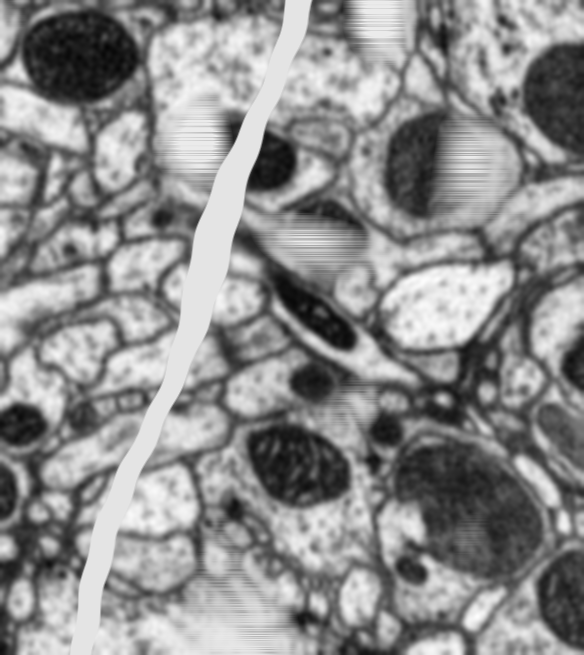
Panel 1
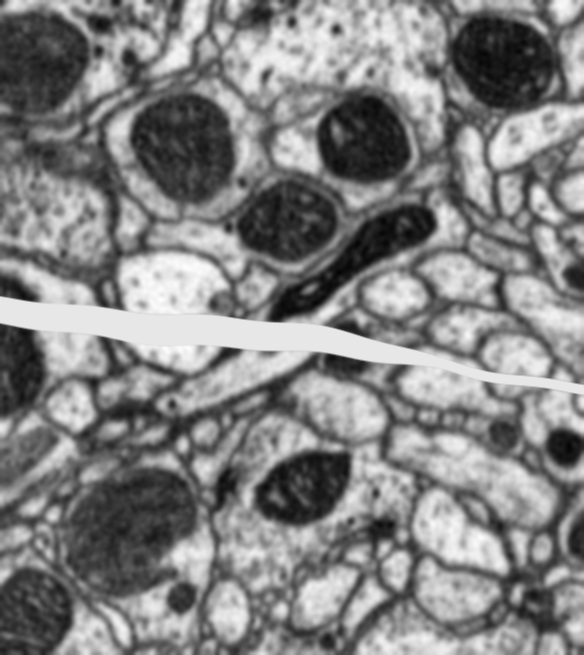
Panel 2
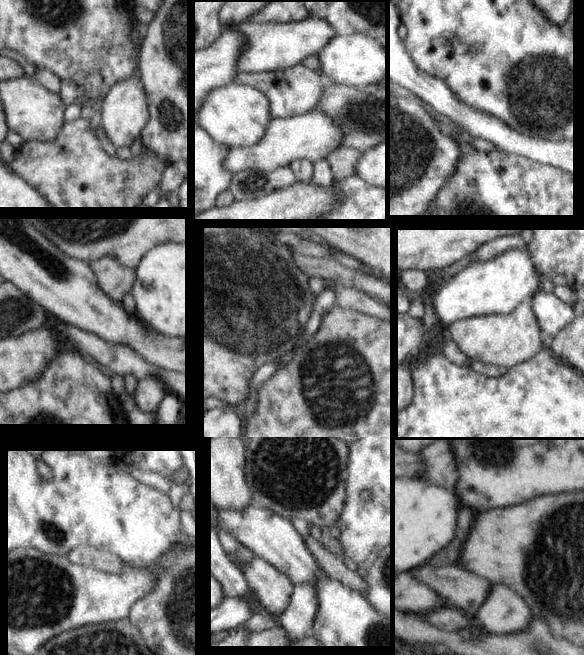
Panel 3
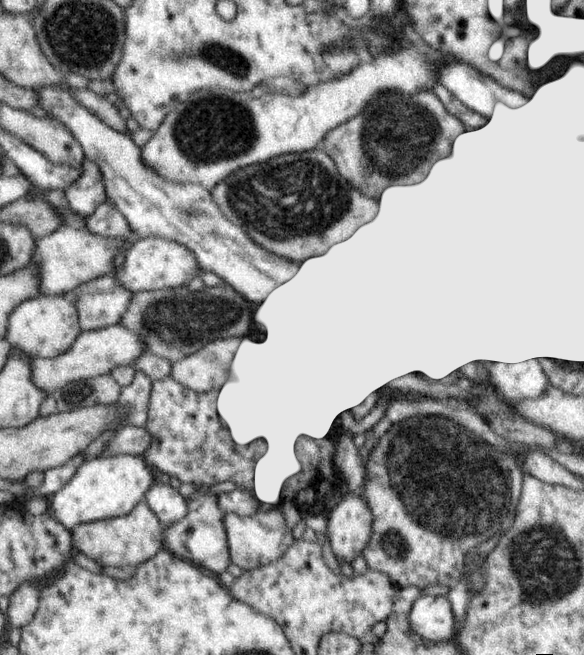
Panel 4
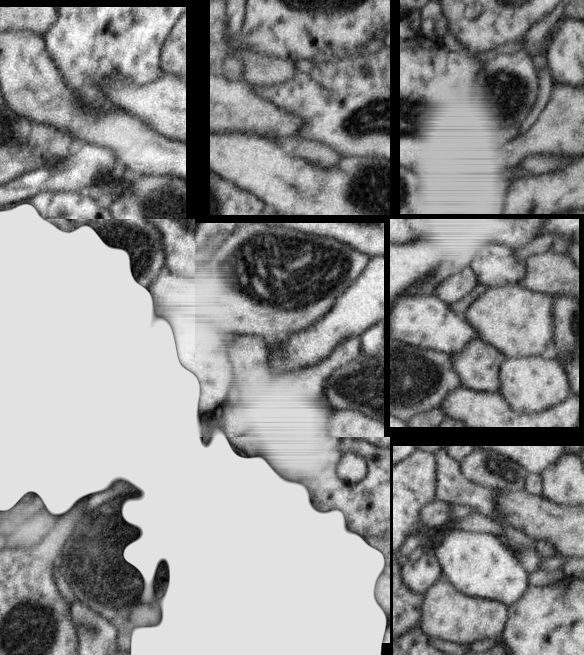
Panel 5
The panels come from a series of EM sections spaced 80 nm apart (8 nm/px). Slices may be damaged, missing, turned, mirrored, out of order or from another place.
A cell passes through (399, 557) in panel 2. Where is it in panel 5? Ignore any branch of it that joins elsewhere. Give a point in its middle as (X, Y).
(419, 575)

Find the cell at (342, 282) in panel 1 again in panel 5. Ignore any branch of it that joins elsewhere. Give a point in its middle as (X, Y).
(250, 355)

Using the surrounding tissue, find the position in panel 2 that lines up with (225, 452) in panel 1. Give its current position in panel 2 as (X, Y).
(373, 472)

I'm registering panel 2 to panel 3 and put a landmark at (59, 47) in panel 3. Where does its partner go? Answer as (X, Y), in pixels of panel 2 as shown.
(297, 532)

